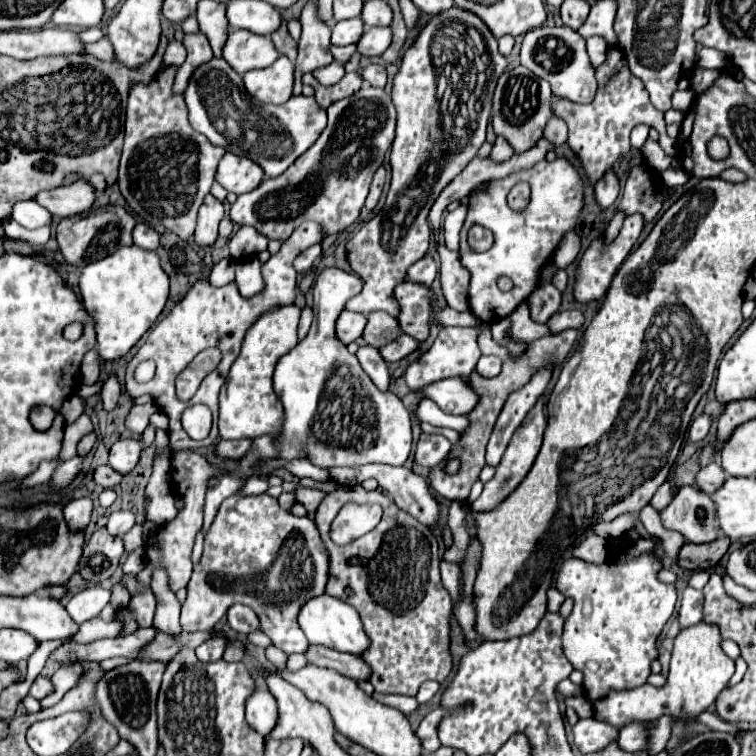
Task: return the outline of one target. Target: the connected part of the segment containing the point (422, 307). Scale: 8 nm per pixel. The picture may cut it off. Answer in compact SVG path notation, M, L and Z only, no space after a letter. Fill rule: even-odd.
M400 283L394 289L394 297L400 303L398 325L404 333L422 343L430 333L430 313L432 313L432 293L424 285Z

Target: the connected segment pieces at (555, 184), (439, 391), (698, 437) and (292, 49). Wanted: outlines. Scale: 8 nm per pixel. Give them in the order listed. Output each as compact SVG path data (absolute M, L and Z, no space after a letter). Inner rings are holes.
M556 157L554 161L538 161L536 165L532 165L530 169L520 169L500 181L496 179L490 179L486 183L486 187L482 189L476 189L470 193L470 203L468 203L468 215L466 215L466 221L464 221L464 227L460 231L460 261L462 265L470 271L470 287L468 287L468 305L470 305L470 311L474 313L474 317L478 317L482 323L488 323L492 325L494 321L500 321L506 317L506 313L512 313L522 301L528 299L528 295L536 289L538 285L538 279L540 279L540 271L542 267L552 259L558 243L562 241L562 237L572 231L578 223L578 215L584 207L584 181L582 181L582 175L578 171L576 165L570 163L568 157ZM518 181L528 181L530 185L530 203L522 209L522 211L514 211L508 207L506 203L506 195L508 191L518 183ZM478 223L486 229L492 231L494 235L494 245L484 251L484 253L476 253L470 249L468 241L466 241L466 233L468 229ZM500 275L506 275L512 279L514 287L510 291L500 291L498 285L496 285L496 279Z
M460 377L440 379L418 391L422 399L432 399L444 413L466 415L478 403L478 395Z
M702 413L702 415L700 415L698 419L694 419L692 425L690 425L690 439L692 439L692 441L702 441L702 439L708 435L710 425L712 425L712 417L706 415L706 413Z
M282 19L282 25L270 37L272 37L274 47L278 49L280 55L286 55L290 61L296 61L296 47L298 47L298 43L290 37L288 27L286 27L286 19Z

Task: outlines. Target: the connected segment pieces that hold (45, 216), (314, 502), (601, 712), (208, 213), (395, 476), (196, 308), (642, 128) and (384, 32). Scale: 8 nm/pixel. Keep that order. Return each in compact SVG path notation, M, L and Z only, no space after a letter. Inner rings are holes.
M32 199L16 203L12 207L10 219L14 219L16 223L20 223L26 229L38 229L42 225L50 225L52 223L52 215Z
M304 487L296 491L296 499L308 509L308 515L312 515L318 509L324 495L326 495L324 491L312 491L312 489L304 489Z
M700 621L698 625L694 625L694 629L684 629L678 633L674 641L666 685L654 687L646 683L630 691L610 693L606 701L594 705L594 717L618 729L622 729L632 721L654 721L662 715L670 715L676 721L688 723L694 721L702 711L706 711L716 701L718 693L726 687L732 673L734 673L734 661L720 649L718 629L714 629L714 625L706 625Z
M206 195L202 209L198 213L198 227L194 233L194 243L198 247L212 247L218 237L218 223L224 215L224 207L212 195Z
M362 465L362 467L356 467L356 469L350 469L350 467L340 467L340 469L330 469L330 475L332 479L336 479L336 483L340 485L360 485L362 481L366 479L376 479L380 483L382 489L386 489L394 503L404 509L406 513L410 513L412 517L416 517L420 523L424 525L434 525L438 521L438 503L434 501L434 497L430 495L430 489L428 489L428 481L416 473L412 473L410 469L406 467L390 467L390 465Z
M310 221L310 223L302 223L284 243L282 249L272 255L264 265L262 265L262 277L266 283L266 289L258 295L254 295L252 299L244 299L238 293L236 283L224 285L224 287L212 287L208 283L208 279L200 279L190 291L188 295L154 327L150 329L148 337L144 339L144 343L140 345L138 353L134 355L134 359L128 363L126 369L126 391L130 393L130 397L140 397L140 395L152 395L152 399L156 401L158 409L164 411L170 417L170 447L174 451L184 451L184 449L200 449L200 447L208 447L214 445L218 441L218 393L220 387L224 385L226 377L228 377L228 369L234 363L234 359L240 353L240 345L242 339L248 331L250 325L254 325L258 321L258 317L262 317L264 313L272 311L274 307L284 307L294 303L294 295L296 295L296 271L292 267L292 261L296 259L298 253L302 253L304 249L322 243L324 239L324 231L322 225ZM208 347L218 347L222 351L222 361L218 363L218 367L206 375L206 379L202 381L200 389L196 391L196 395L190 401L180 401L176 397L176 389L174 389L174 381L176 377L188 367L188 363L204 349ZM146 359L154 359L156 361L156 375L152 381L148 383L138 383L134 379L134 369L138 367L138 363L146 361ZM202 403L206 407L210 407L212 415L214 415L214 423L212 423L212 431L204 441L194 441L188 437L188 433L182 429L180 423L180 415L184 413L186 407Z
M636 125L632 129L632 147L640 151L646 139L648 139L648 125Z
M378 27L378 29L366 29L360 41L356 43L356 51L364 57L380 57L392 41L390 27Z

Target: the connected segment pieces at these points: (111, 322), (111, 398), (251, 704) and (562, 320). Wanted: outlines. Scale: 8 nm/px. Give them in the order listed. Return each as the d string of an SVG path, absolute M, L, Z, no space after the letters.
M136 245L120 247L110 257L84 267L80 275L80 295L88 313L96 319L96 349L102 359L120 359L142 339L166 305L168 283L158 255Z
M110 375L104 383L104 389L102 389L102 405L106 411L114 409L116 403L118 403L118 397L120 397L120 383L118 383L118 377L116 375Z
M256 689L246 701L246 721L266 737L276 725L276 699L268 689Z
M558 311L548 319L546 325L550 327L552 333L560 333L562 329L570 329L570 327L580 329L584 325L584 315L580 311Z

